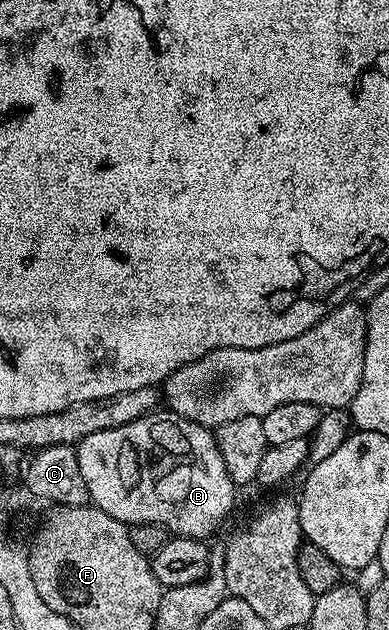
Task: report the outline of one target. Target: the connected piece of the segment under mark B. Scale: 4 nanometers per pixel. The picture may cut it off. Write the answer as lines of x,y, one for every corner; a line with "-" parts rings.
148,412
142,418
133,420
121,428
109,428
105,432
93,432
93,436
85,436
85,440
79,442
75,455
77,456
77,464
81,464
81,477
85,479
85,488
89,488
89,496
94,505
101,507
105,512
109,512
109,516
127,523
128,527
137,524
161,524
165,529
170,530
172,535
180,538
210,539
210,534
226,520
227,513
235,506
236,484
229,476
229,472
225,472
225,462
221,460
221,454
215,443
215,435
208,427
190,422
170,412
159,413

